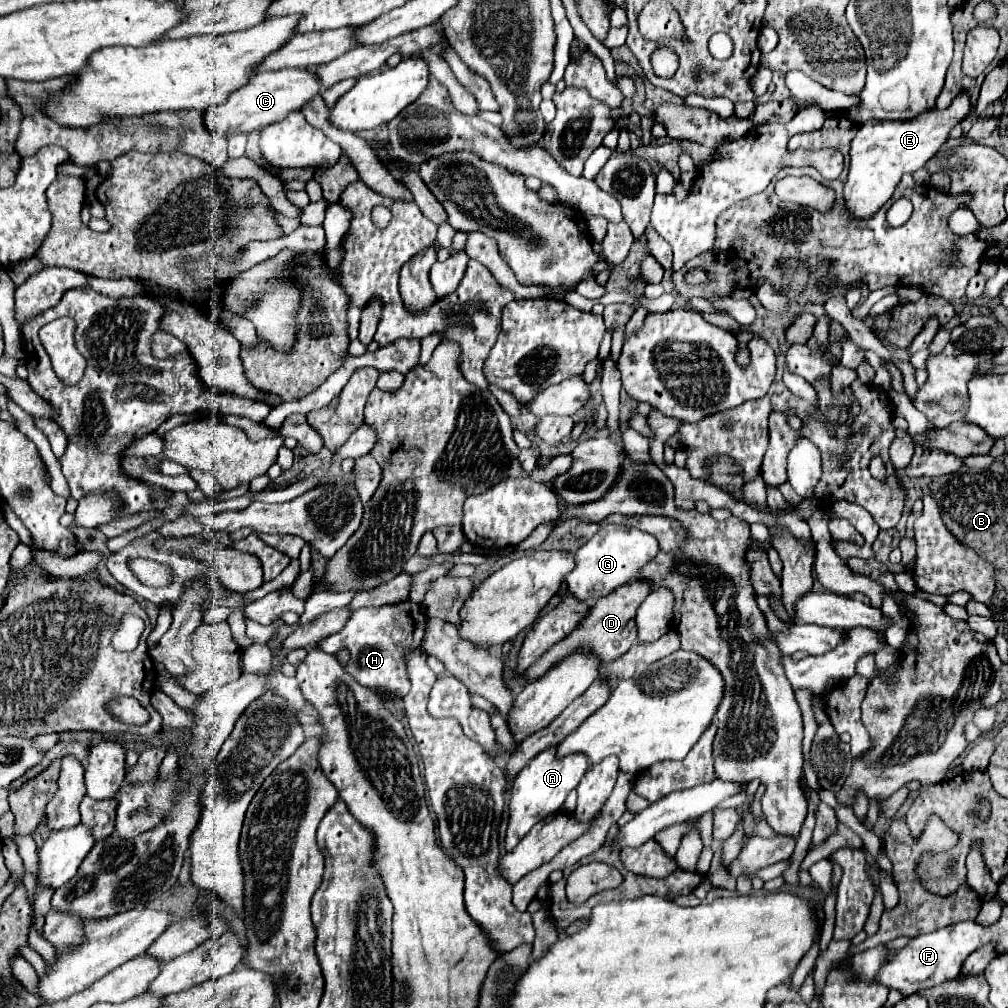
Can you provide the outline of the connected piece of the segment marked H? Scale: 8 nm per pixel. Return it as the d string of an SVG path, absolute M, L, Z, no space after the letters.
M407 600L407 602L387 604L379 608L359 608L351 614L343 630L323 640L319 648L329 654L335 654L339 648L347 648L351 652L351 658L345 670L361 686L377 690L379 694L385 694L385 696L403 698L411 688L405 654L407 654L407 648L421 646L425 630L427 630L427 616L423 608L415 602Z

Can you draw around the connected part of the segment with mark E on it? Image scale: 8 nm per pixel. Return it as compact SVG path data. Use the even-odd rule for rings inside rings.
M961 92L945 110L931 108L911 120L871 120L861 124L857 136L851 142L851 168L843 192L849 212L857 218L873 216L893 196L901 176L905 172L913 174L915 170L923 168L923 164L947 142L951 128L961 124L969 112L971 98L967 92Z

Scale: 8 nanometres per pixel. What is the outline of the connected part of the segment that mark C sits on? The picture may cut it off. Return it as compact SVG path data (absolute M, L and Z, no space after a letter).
M285 68L279 72L257 72L247 86L239 88L229 96L229 100L221 106L205 110L205 126L209 130L217 130L219 134L235 134L235 132L253 132L257 128L265 128L271 122L279 122L287 118L291 112L303 110L315 96L323 96L327 86L319 80L315 70L311 68Z

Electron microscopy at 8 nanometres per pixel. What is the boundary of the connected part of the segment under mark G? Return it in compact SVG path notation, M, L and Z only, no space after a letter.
M603 522L601 530L577 550L577 566L569 572L565 584L573 596L593 604L615 588L635 580L639 572L659 554L659 550L659 542L655 540L655 536L649 536L649 532Z

